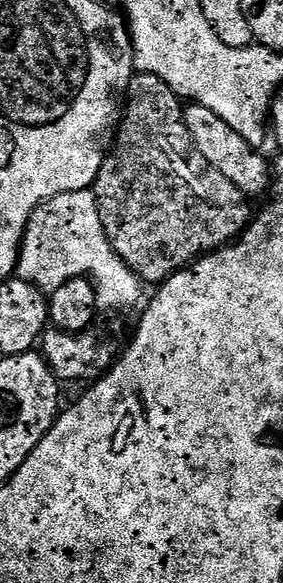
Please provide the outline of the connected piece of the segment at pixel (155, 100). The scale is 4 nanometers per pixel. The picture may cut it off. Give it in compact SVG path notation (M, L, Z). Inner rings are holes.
M140 72L134 73L133 79L129 82L121 125L109 153L105 156L105 163L101 166L97 181L93 183L91 189L97 198L99 220L103 224L105 235L111 244L111 248L133 269L137 277L145 284L149 284L149 282L153 282L152 284L163 283L172 274L177 274L183 269L192 267L198 258L206 254L212 254L214 250L219 250L223 246L238 241L241 237L241 231L245 229L251 218L251 209L249 210L250 199L247 195L239 188L235 188L235 184L231 184L231 180L227 180L227 176L223 176L223 172L211 168L211 164L207 164L207 160L203 160L199 148L195 148L195 144L191 140L191 132L185 127L185 111L182 99L178 98L177 93L173 90L170 90L166 82L159 80L159 76L151 76Z

